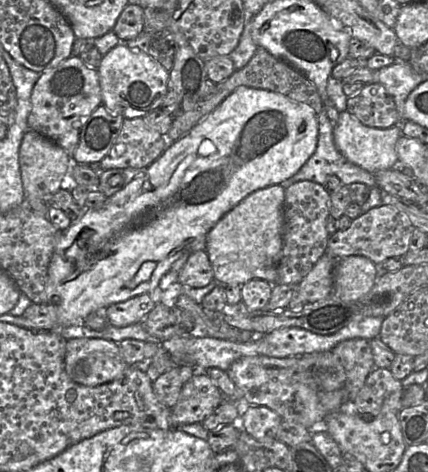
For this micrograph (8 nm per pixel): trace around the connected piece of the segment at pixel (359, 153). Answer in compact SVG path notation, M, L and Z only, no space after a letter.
M346 110L339 113L338 120L333 127L333 139L338 151L348 161L372 174L399 165L397 142L401 135L401 125L385 129L368 127Z

